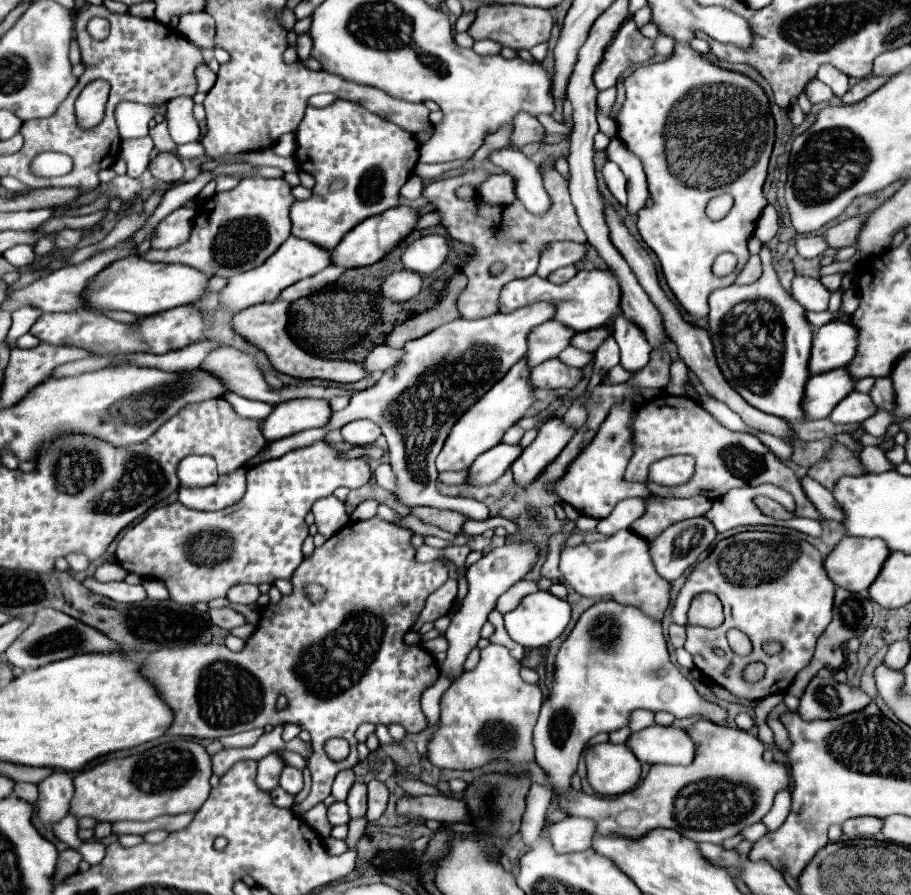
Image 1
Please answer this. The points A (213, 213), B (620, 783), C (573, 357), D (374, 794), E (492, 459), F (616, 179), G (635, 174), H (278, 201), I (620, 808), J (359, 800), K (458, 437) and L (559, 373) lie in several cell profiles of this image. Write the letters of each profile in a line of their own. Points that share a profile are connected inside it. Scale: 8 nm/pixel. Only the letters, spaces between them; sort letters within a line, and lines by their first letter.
A H
B
C
D
E
F
G
I
J
K
L

